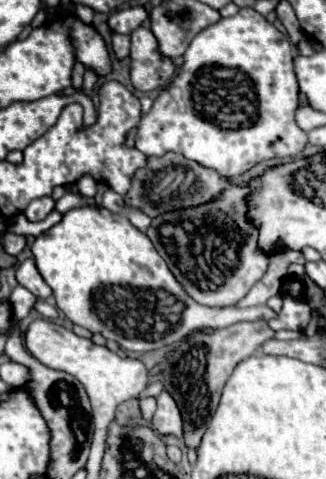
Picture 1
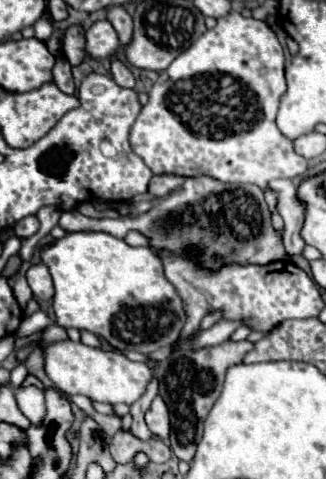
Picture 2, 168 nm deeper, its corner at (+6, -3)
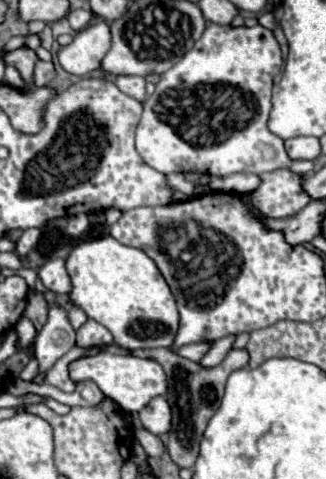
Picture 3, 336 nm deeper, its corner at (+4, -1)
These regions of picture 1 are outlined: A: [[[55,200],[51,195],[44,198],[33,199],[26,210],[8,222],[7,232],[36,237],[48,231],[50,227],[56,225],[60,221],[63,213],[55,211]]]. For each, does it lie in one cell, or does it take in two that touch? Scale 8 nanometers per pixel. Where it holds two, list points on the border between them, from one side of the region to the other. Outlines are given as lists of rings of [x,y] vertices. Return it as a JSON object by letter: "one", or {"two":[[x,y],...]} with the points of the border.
{"A":{"two":[[53,210],[44,218],[34,221],[23,211]]}}

